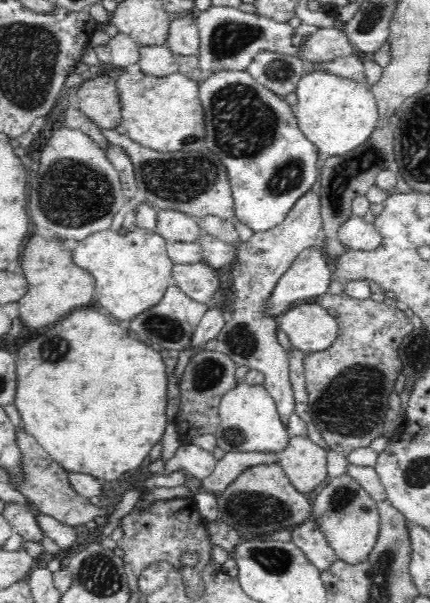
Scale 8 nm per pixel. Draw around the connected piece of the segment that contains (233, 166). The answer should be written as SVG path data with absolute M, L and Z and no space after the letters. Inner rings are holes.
M222 71L217 73L211 73L208 77L199 84L199 98L201 99L204 108L204 121L206 126L206 147L213 151L213 154L220 156L223 165L227 167L228 178L232 189L232 198L234 201L234 216L241 222L247 225L254 233L264 232L281 224L280 222L287 215L287 212L291 209L291 206L302 196L303 192L311 190L313 184L317 181L317 176L320 172L317 170L317 154L318 148L299 130L297 126L297 119L294 115L294 108L291 107L283 98L279 98L276 94L269 92L269 90L263 88L260 84L257 84L250 74L243 71Z

